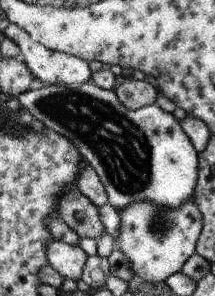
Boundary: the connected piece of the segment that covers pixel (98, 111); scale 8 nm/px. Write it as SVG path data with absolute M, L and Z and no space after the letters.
M92 80L77 87L60 84L44 85L17 97L26 111L46 128L67 137L90 164L105 187L107 200L116 211L140 200L152 200L158 205L177 208L194 196L199 177L199 152L174 114L160 108L156 102L133 110L122 103L116 91L98 87Z

